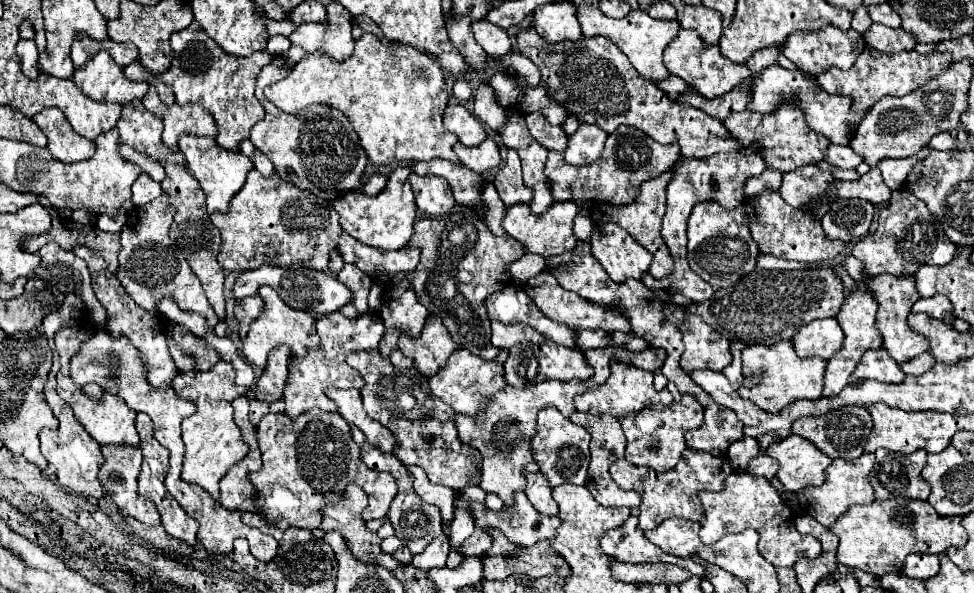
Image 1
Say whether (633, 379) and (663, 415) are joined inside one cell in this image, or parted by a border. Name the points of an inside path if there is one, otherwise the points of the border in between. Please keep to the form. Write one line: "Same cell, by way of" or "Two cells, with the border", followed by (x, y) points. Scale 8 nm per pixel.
Two cells, with the border (619, 419), (638, 414), (643, 408), (651, 404), (671, 405), (674, 402)

